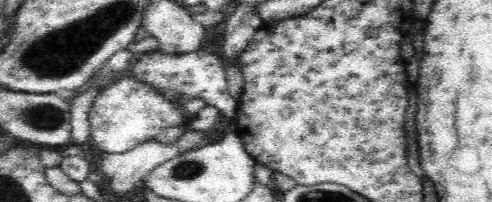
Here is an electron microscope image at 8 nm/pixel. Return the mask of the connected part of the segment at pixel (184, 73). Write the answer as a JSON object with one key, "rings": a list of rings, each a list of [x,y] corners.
{"rings":[[[198,49],[194,53],[169,54],[162,51],[139,54],[129,66],[130,74],[142,83],[152,86],[168,100],[186,104],[191,99],[201,99],[206,106],[216,107],[229,121],[237,118],[239,103],[230,96],[225,67],[219,53]]]}

